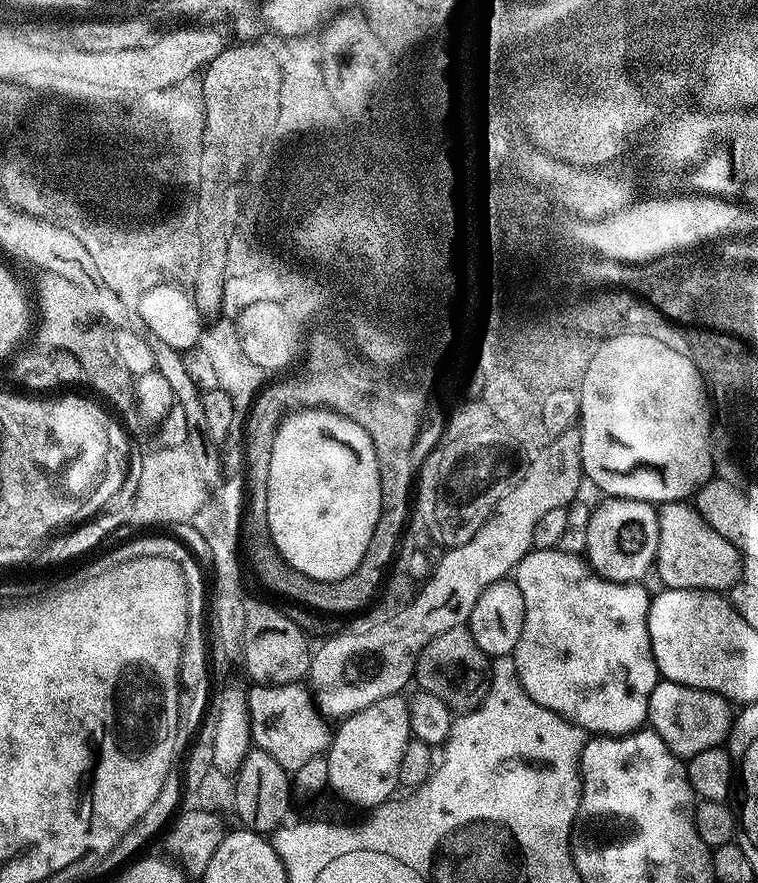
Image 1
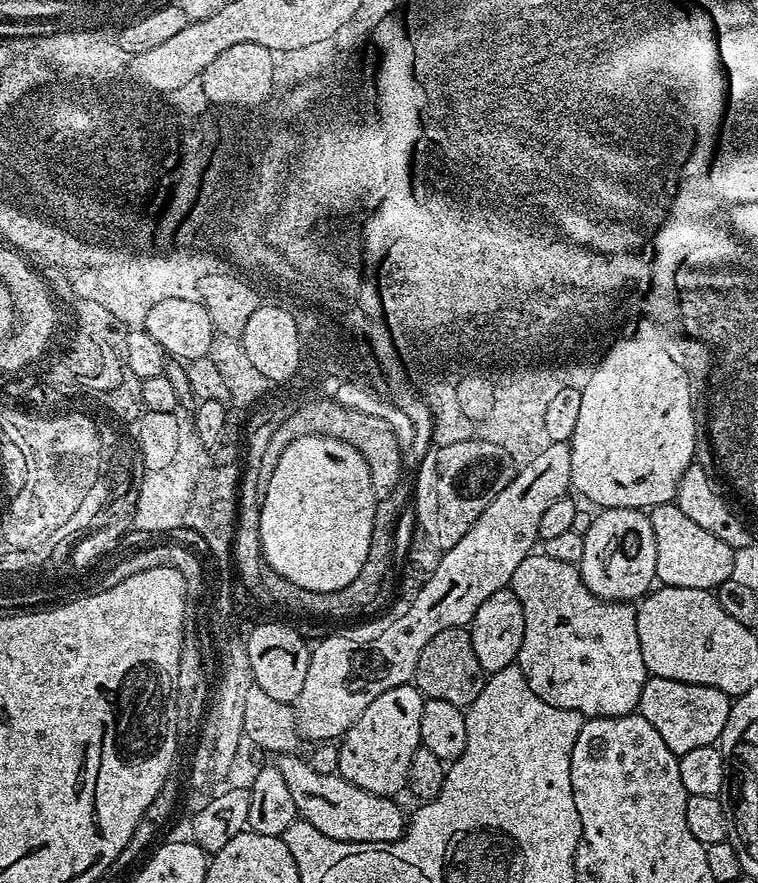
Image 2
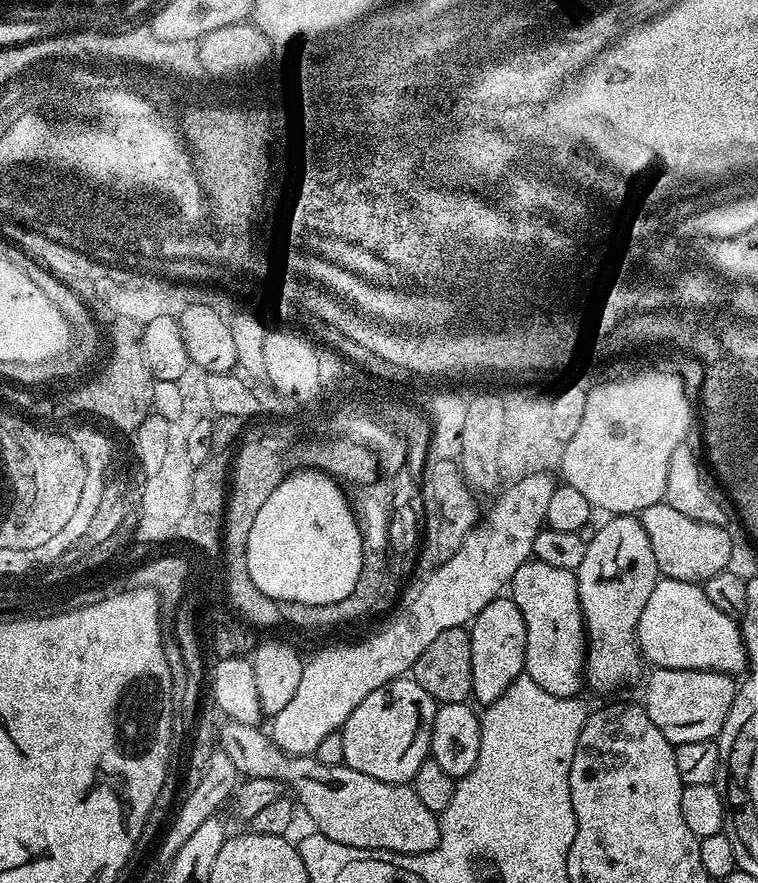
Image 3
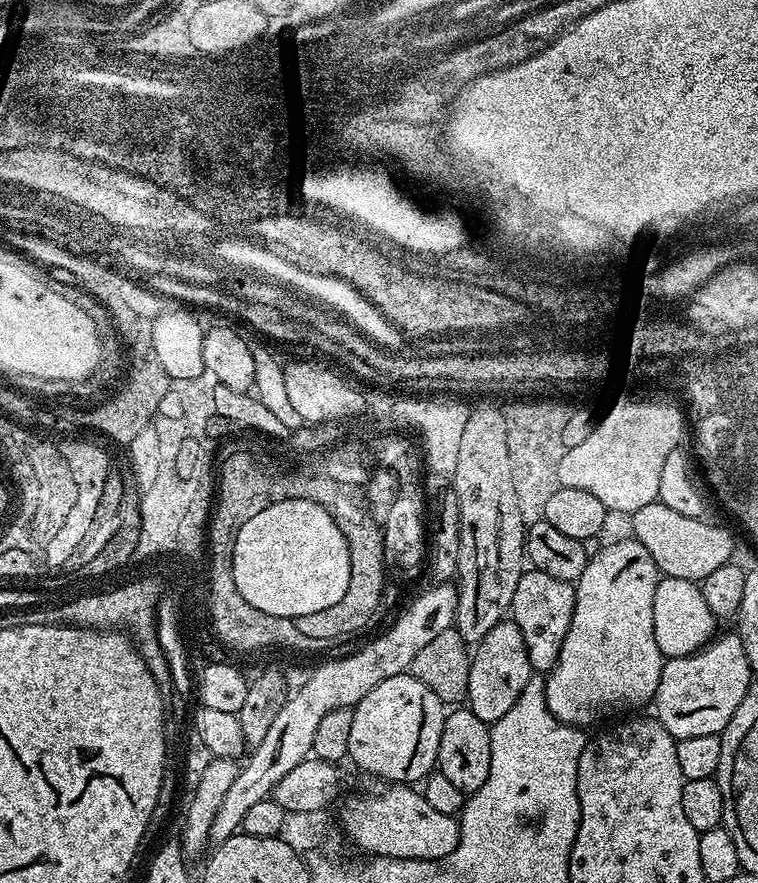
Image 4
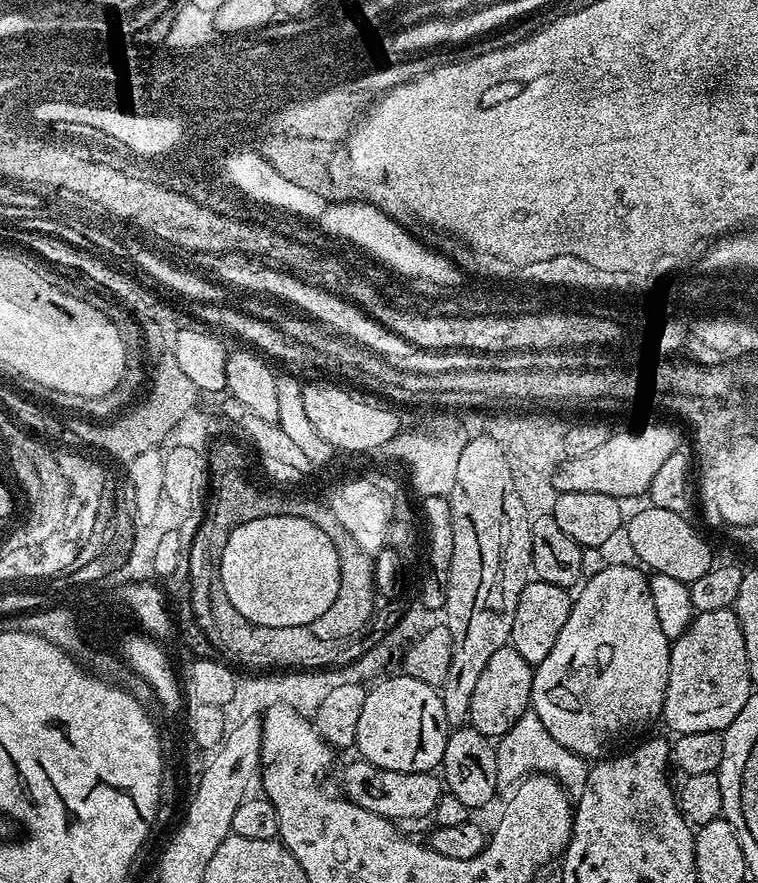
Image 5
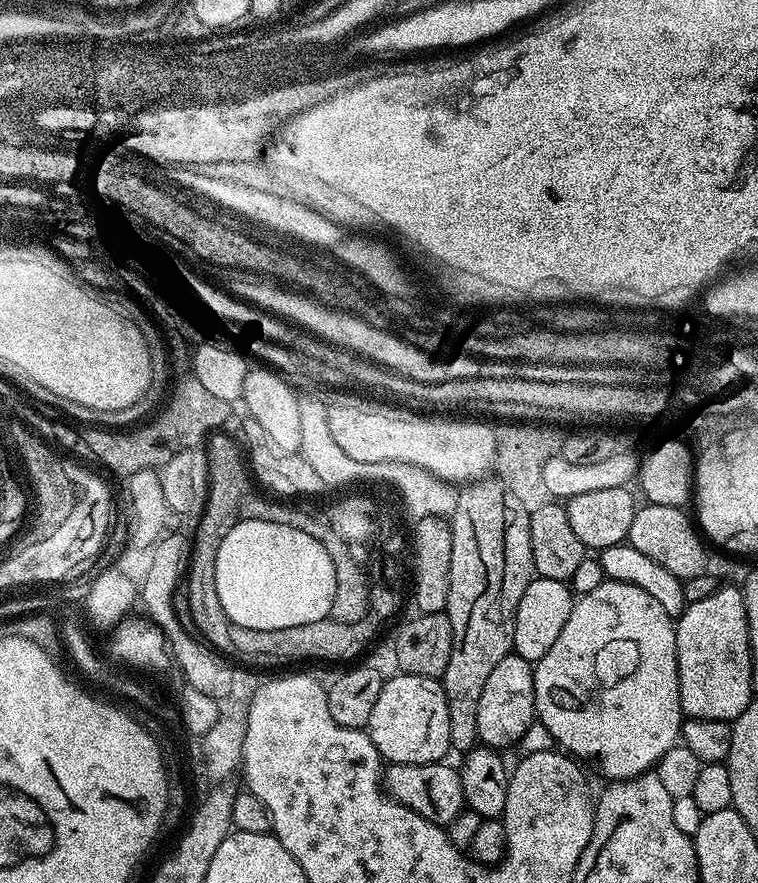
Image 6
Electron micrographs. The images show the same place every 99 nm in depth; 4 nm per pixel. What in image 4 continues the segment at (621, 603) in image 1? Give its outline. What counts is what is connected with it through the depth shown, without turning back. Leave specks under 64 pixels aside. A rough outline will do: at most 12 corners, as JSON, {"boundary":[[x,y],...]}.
{"boundary":[[525,570],[510,616],[533,673],[556,665],[576,589]]}

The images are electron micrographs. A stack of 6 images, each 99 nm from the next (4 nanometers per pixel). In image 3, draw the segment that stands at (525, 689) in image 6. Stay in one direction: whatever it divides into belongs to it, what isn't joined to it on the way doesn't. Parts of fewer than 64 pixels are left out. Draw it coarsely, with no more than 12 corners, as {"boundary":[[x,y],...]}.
{"boundary":[[507,595],[470,624],[475,703],[522,675],[526,622]]}

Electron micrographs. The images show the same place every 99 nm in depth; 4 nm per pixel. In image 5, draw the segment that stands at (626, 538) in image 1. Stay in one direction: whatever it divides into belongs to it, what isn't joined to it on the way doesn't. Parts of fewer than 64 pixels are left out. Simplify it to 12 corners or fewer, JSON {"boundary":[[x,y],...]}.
{"boundary":[[649,577],[583,581],[531,711],[603,757],[664,710],[670,637]]}

